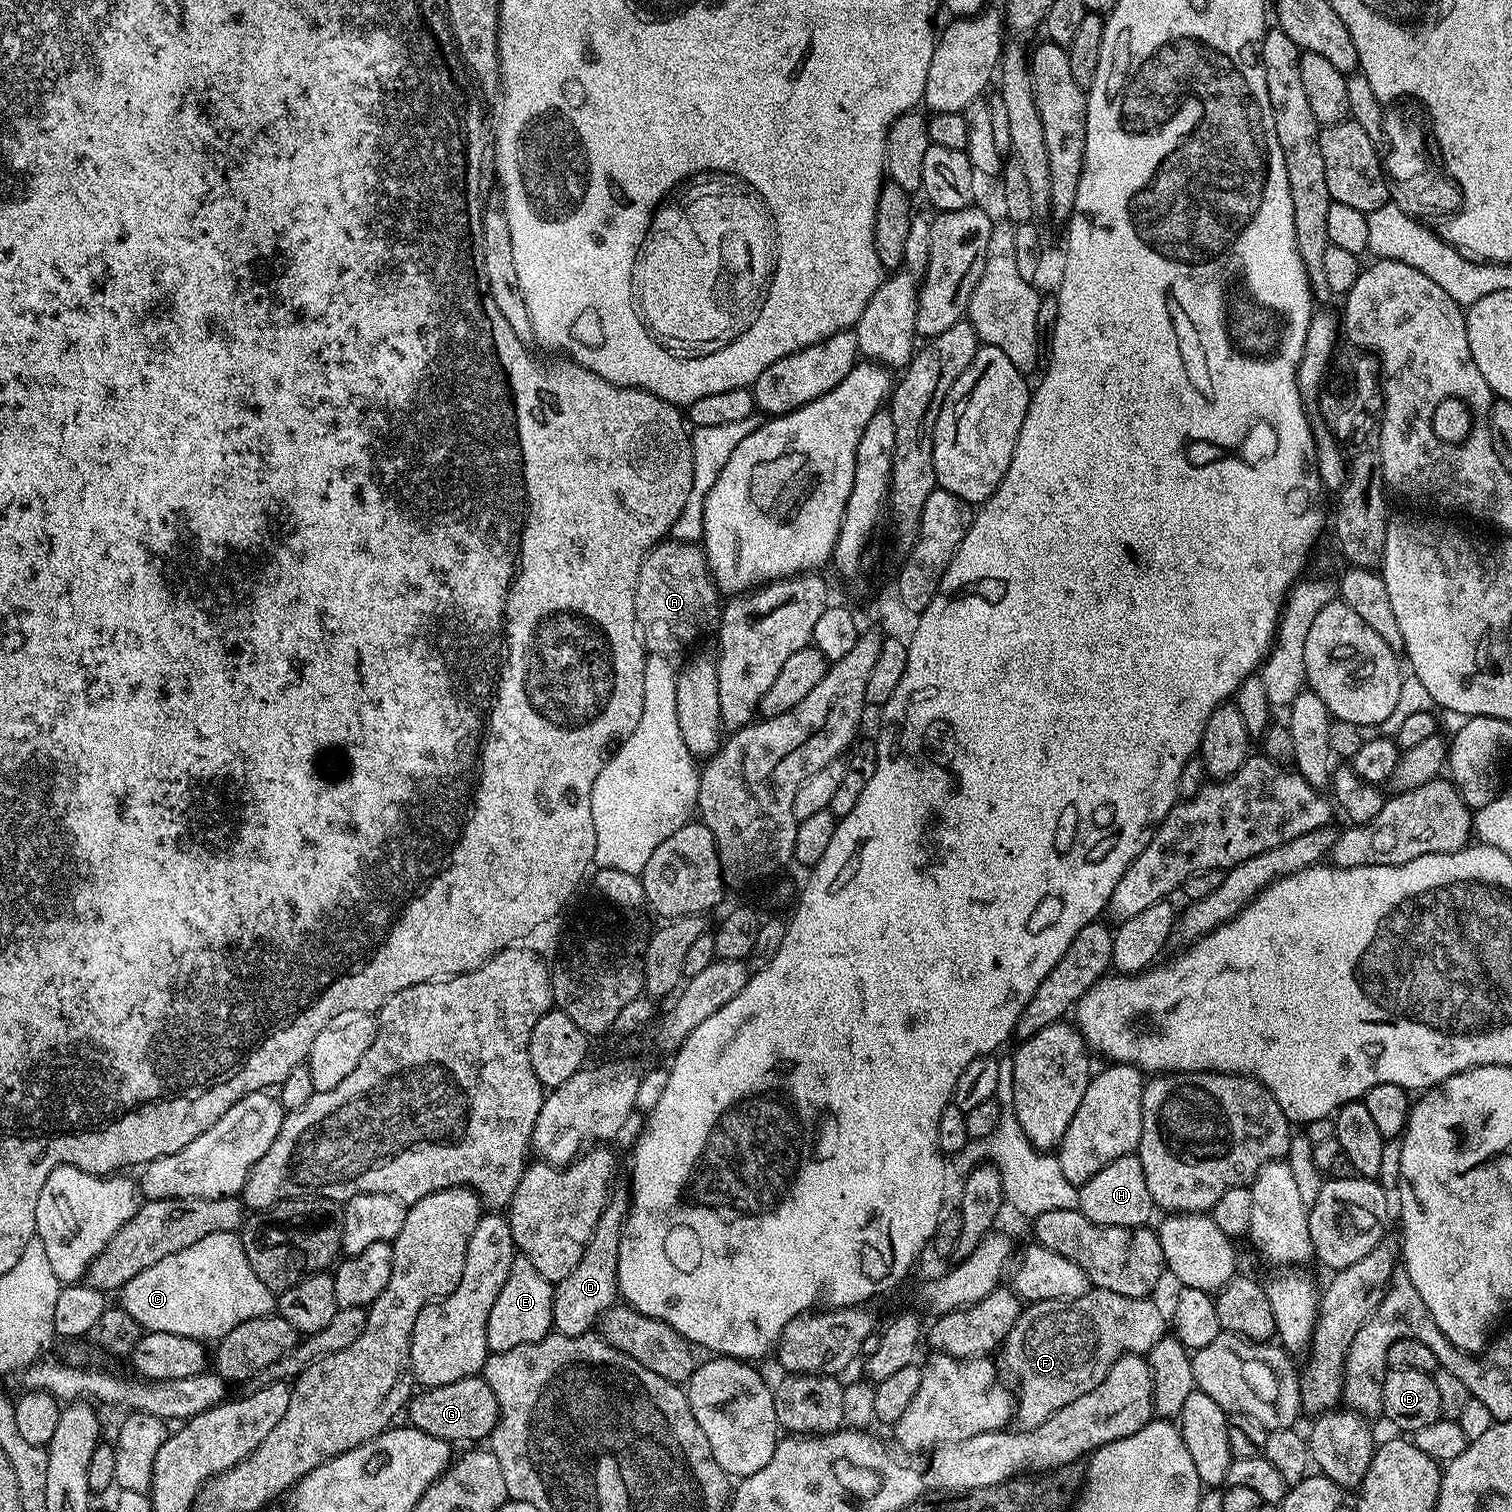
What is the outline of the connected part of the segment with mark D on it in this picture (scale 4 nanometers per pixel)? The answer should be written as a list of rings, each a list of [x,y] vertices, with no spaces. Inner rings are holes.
[[[617,1187],[611,1193],[608,1205],[604,1208],[602,1218],[598,1218],[598,1226],[582,1254],[582,1262],[574,1266],[571,1274],[566,1274],[559,1284],[555,1285],[552,1293],[552,1326],[561,1336],[586,1336],[597,1327],[598,1321],[609,1308],[618,1300],[618,1246],[620,1235],[624,1229],[624,1220],[628,1216],[630,1207],[630,1192],[627,1187]]]

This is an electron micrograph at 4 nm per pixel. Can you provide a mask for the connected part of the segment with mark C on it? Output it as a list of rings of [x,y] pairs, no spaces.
[[[215,1232],[214,1234],[206,1234],[206,1238],[202,1238],[202,1242],[194,1242],[194,1246],[186,1246],[186,1250],[178,1250],[178,1254],[169,1254],[166,1258],[162,1258],[162,1262],[154,1262],[154,1266],[146,1266],[146,1270],[142,1270],[142,1274],[134,1274],[134,1278],[130,1278],[130,1282],[126,1282],[126,1286],[120,1289],[118,1293],[119,1307],[126,1310],[126,1314],[130,1314],[130,1318],[134,1318],[134,1322],[138,1322],[141,1329],[150,1332],[165,1332],[166,1334],[182,1334],[182,1338],[194,1338],[201,1342],[218,1342],[226,1334],[230,1334],[230,1330],[234,1330],[234,1326],[238,1326],[242,1322],[250,1322],[250,1318],[258,1318],[259,1316],[269,1315],[277,1307],[278,1300],[270,1289],[266,1286],[266,1282],[262,1282],[262,1278],[258,1278],[258,1274],[254,1274],[254,1270],[250,1266],[250,1258],[246,1258],[246,1250],[244,1244],[240,1240],[236,1232]]]

